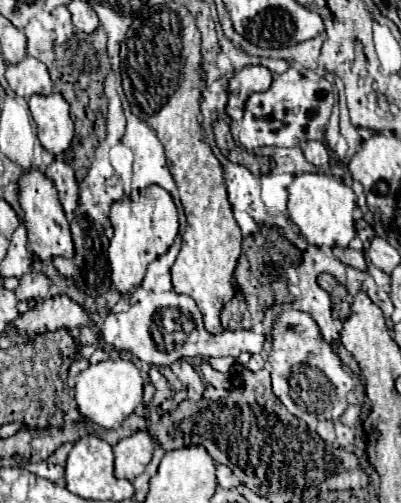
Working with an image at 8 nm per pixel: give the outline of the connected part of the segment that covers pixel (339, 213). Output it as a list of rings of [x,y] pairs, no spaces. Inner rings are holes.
[[[302,173],[296,175],[288,187],[288,215],[300,227],[302,235],[312,245],[328,245],[328,247],[348,247],[348,243],[356,237],[354,227],[354,209],[356,195],[352,187],[344,185],[342,179],[324,173]]]

